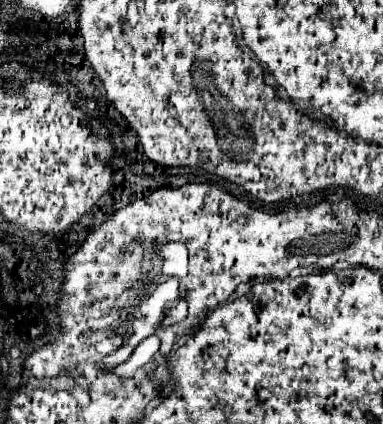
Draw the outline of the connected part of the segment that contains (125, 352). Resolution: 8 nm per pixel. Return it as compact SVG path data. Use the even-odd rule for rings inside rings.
M128 344L122 345L112 354L103 357L103 362L114 366L124 363L127 359L130 358L131 354L133 353L133 346Z

